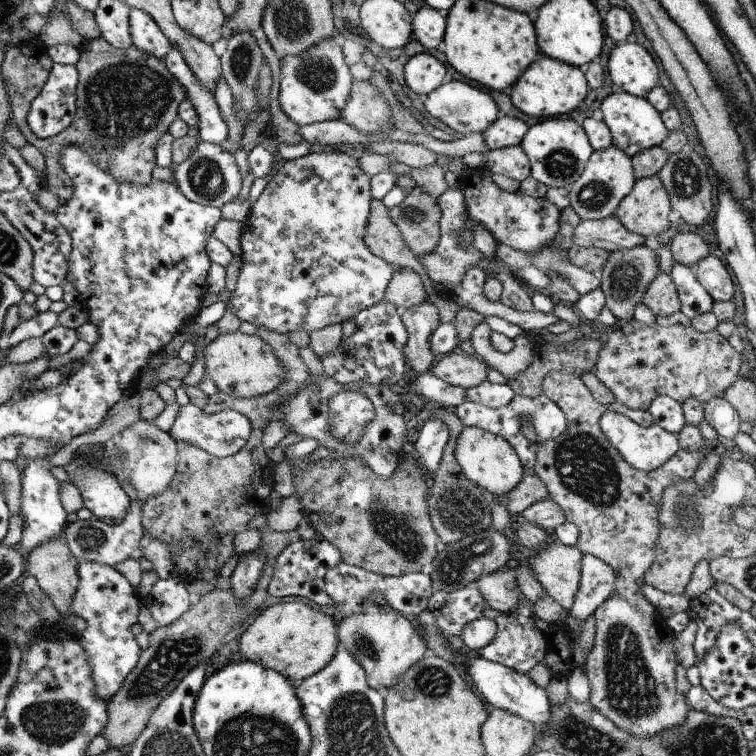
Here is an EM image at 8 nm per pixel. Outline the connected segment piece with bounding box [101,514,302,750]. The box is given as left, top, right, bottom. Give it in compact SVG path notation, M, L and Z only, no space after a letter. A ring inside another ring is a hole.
M258 514L246 526L247 529L257 528L261 531L262 539L258 549L266 554L264 572L262 572L252 596L238 600L232 592L230 580L224 576L217 576L216 582L204 579L190 581L185 584L186 590L193 600L190 608L168 626L159 626L149 633L148 648L142 650L141 659L138 660L137 666L120 686L120 690L108 701L109 723L106 724L101 735L108 740L109 747L122 750L126 745L131 745L146 728L150 715L156 706L182 682L182 678L194 666L202 664L204 660L212 659L217 650L228 642L229 638L239 633L248 616L253 614L258 606L268 598L267 588L274 573L276 557L288 545L302 540L302 538L297 528L291 530L290 533L274 532L267 527L266 522L267 516Z

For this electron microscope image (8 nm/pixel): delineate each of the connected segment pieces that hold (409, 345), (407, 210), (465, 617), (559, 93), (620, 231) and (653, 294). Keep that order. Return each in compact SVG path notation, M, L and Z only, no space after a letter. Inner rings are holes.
M426 300L412 308L399 310L401 318L408 324L408 342L404 346L404 360L412 371L419 374L430 371L438 357L430 350L430 336L440 322L438 308Z
M414 191L404 202L389 210L389 214L415 257L426 256L436 248L440 240L442 210L435 198Z
M474 584L454 592L433 591L427 609L434 614L436 626L446 637L461 636L466 624L483 617L488 606Z
M541 54L509 89L512 104L532 118L552 118L568 114L586 98L588 83L583 69Z
M616 216L580 221L574 229L573 244L580 247L594 247L606 252L632 250L644 246L646 236L626 230Z
M658 273L643 294L642 301L655 316L670 316L681 310L678 291L669 274Z

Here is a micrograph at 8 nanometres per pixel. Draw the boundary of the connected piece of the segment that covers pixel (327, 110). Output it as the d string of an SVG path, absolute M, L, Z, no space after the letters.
M337 34L320 44L304 50L296 56L284 56L280 60L280 90L278 102L298 126L340 119L344 110L354 78L342 54L343 39Z

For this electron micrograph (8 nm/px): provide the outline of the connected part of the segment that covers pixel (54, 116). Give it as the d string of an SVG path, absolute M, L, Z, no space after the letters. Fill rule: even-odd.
M52 63L47 81L38 96L32 100L30 112L26 118L28 126L37 138L47 139L65 131L72 124L76 114L76 99L79 74L76 65Z

